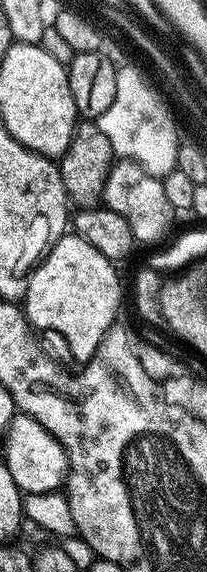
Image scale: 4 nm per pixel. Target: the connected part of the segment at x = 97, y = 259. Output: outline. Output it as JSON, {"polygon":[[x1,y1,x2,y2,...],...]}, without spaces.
{"polygon":[[61,236,48,247,28,279,25,315,36,329,56,332,71,344,94,345,109,326,83,326,81,310,83,304,87,304,95,294,101,294,101,280,113,280,113,273,117,268,112,260,89,246,89,242,85,242,80,236]]}

